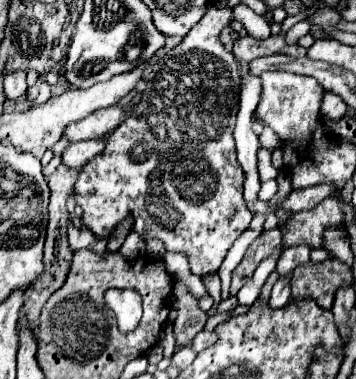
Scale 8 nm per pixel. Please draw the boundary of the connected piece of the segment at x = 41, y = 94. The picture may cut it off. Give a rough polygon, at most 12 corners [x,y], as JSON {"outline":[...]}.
{"outline":[[44,76],[32,88],[26,98],[32,106],[44,104],[52,96]]}

